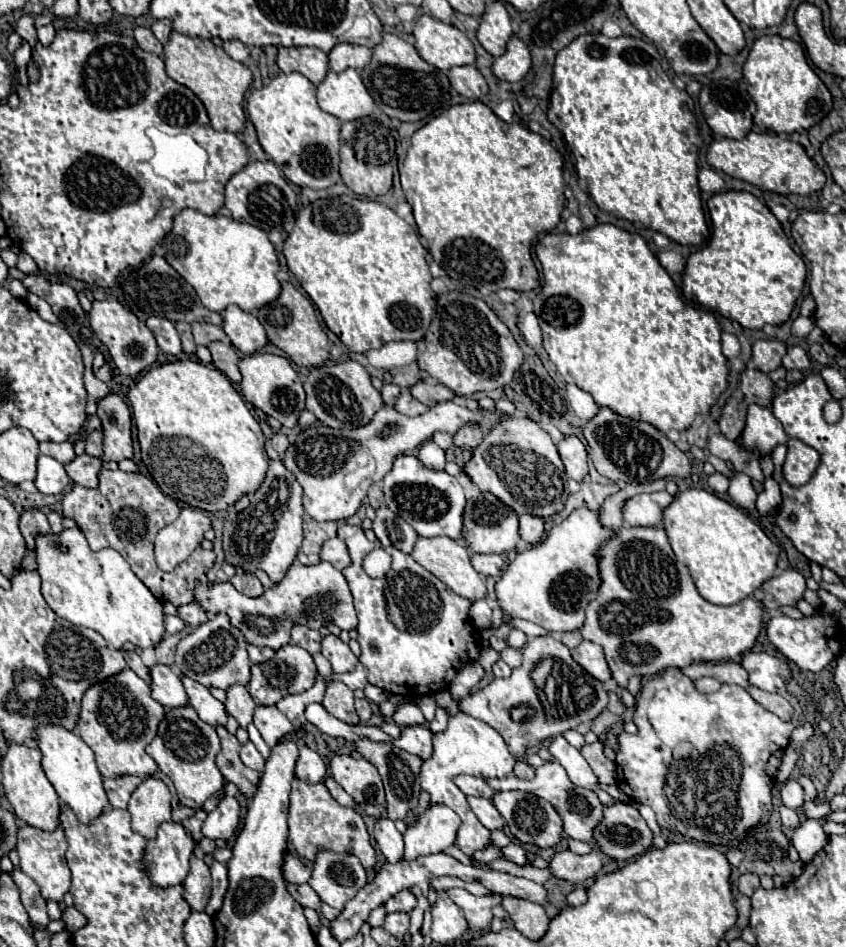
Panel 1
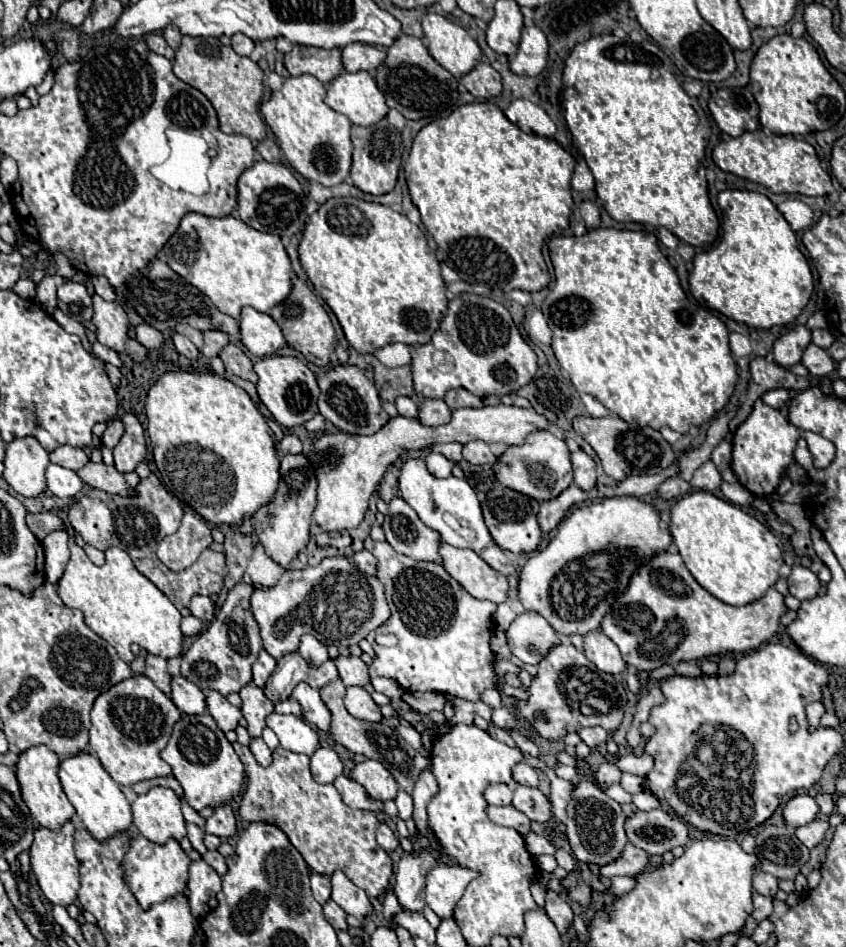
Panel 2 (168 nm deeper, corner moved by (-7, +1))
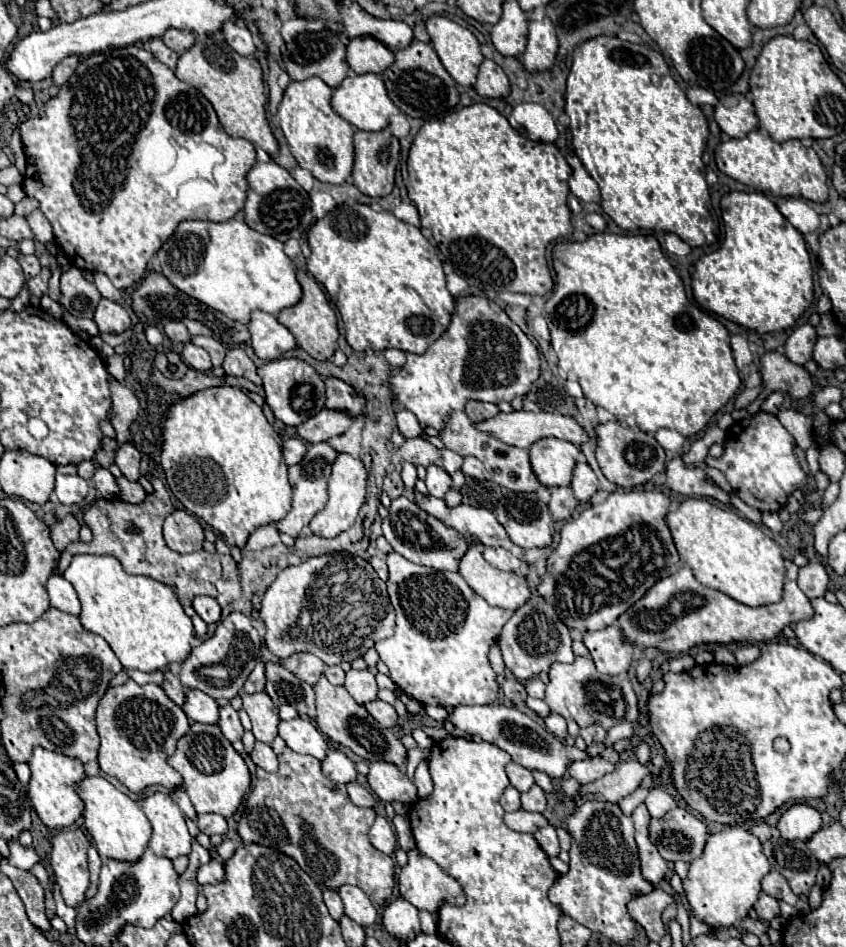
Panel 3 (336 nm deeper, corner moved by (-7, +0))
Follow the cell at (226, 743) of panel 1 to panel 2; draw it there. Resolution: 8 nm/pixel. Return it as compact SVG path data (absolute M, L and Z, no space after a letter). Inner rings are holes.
M234 743L234 751L240 757L240 761L244 765L244 773L246 773L246 789L244 789L242 803L240 803L240 817L244 821L248 821L248 823L270 821L270 823L278 825L288 835L290 843L302 853L302 857L306 859L308 867L314 873L330 875L330 873L334 873L334 869L342 869L358 887L366 889L370 899L380 897L388 891L390 879L392 879L392 861L390 861L388 853L376 843L376 829L380 823L372 811L360 811L360 809L348 807L342 801L342 797L334 785L318 785L310 775L310 757L308 755L292 753L292 751L278 747L274 751L272 765L260 767L246 745Z

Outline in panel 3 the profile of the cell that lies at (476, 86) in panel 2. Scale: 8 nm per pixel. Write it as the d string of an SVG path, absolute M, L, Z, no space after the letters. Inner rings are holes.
M484 60L478 70L478 82L474 90L488 98L506 98L510 94L510 80L494 60Z

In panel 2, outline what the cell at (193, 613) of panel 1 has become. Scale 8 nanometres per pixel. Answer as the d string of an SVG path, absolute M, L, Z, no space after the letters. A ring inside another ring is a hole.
M194 597L192 603L190 603L190 613L202 621L212 621L214 619L214 605L208 597Z

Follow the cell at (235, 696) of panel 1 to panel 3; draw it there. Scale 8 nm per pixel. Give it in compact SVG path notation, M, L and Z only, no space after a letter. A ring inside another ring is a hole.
M240 692L240 696L244 702L244 710L252 720L252 732L256 740L270 746L278 736L278 722L280 722L278 706L268 698L266 692L258 692L258 694Z

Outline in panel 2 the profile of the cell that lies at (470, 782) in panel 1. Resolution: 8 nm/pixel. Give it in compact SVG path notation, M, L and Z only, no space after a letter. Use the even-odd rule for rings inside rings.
M500 783L500 785L488 785L484 789L484 799L490 805L510 805L512 801L512 791L508 789L508 785Z

